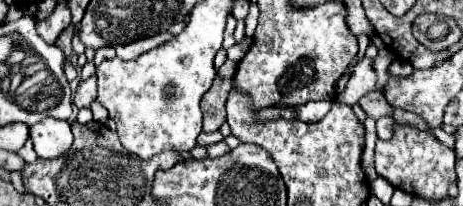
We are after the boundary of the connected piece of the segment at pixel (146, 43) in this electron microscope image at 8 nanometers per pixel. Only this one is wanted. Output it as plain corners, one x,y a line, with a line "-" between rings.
176,23
176,25
174,25
174,27
170,27
168,31
158,33
158,35
154,35
154,37
138,39
138,41
128,43
128,45
118,45
118,47
116,47
116,55
118,55
120,59
124,59
124,61
136,59
138,55
142,55
142,53
146,53
146,51
150,51
150,49
154,49
154,47
158,47
158,45
166,43
168,39
172,39
176,33
180,33
180,29
182,29
182,25
178,25
178,23

